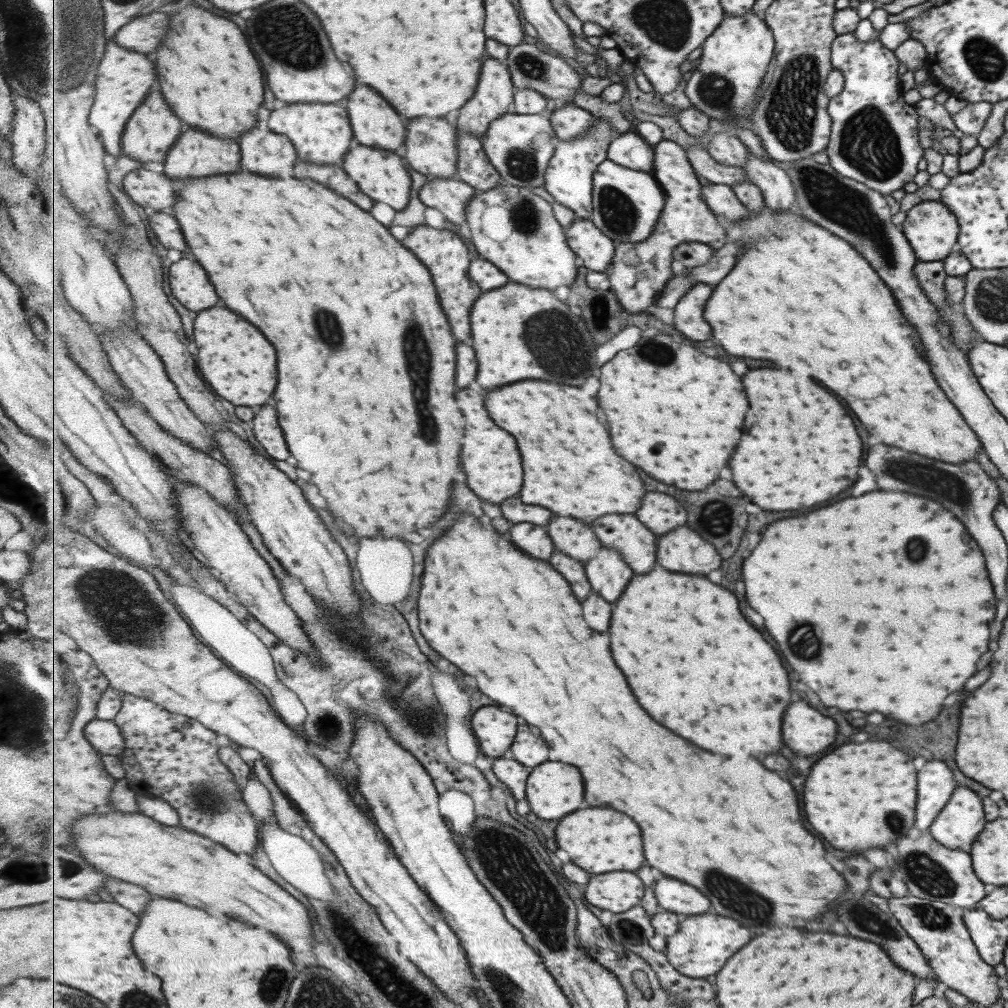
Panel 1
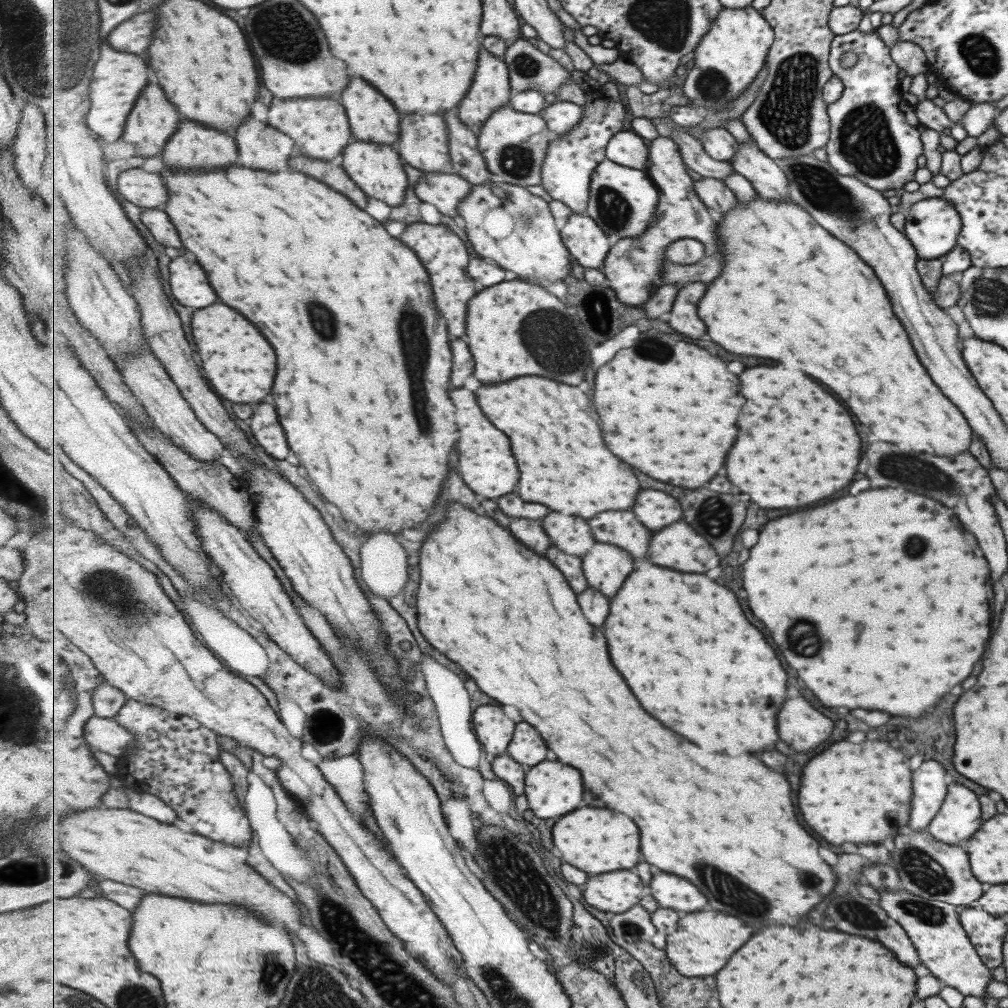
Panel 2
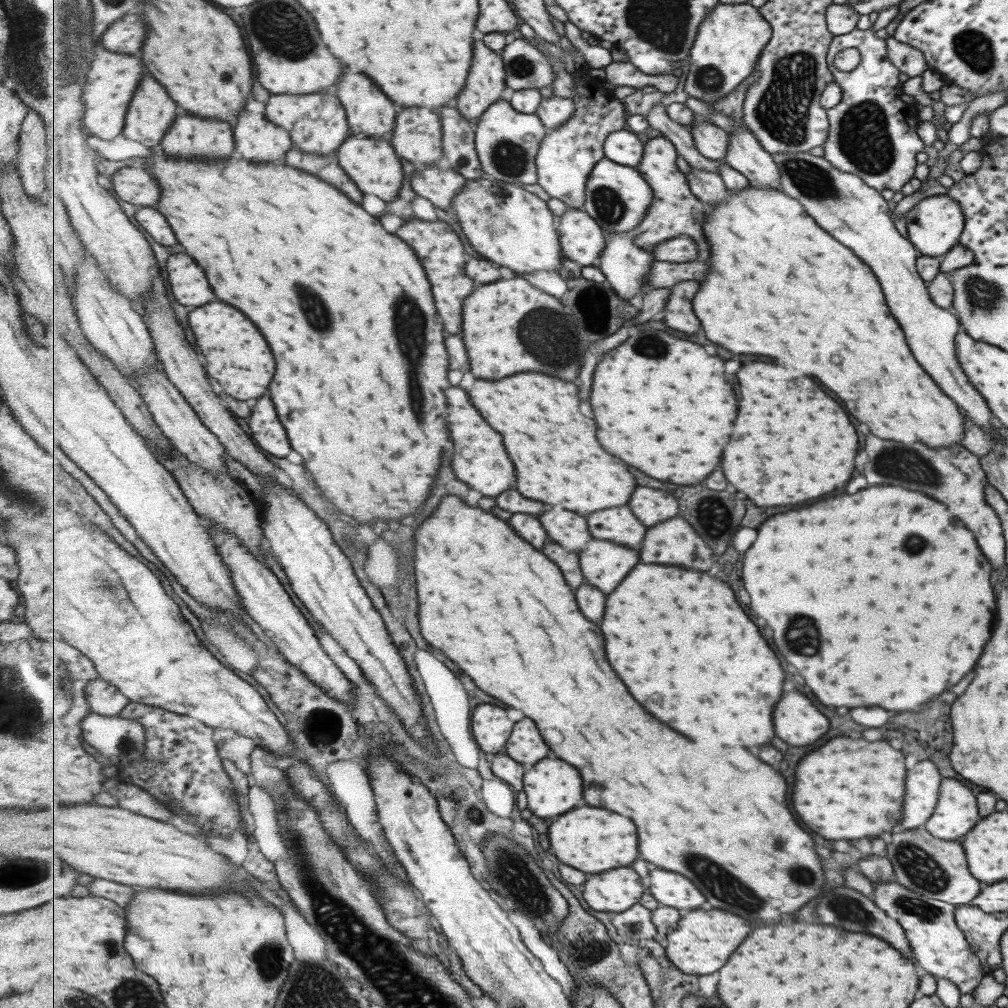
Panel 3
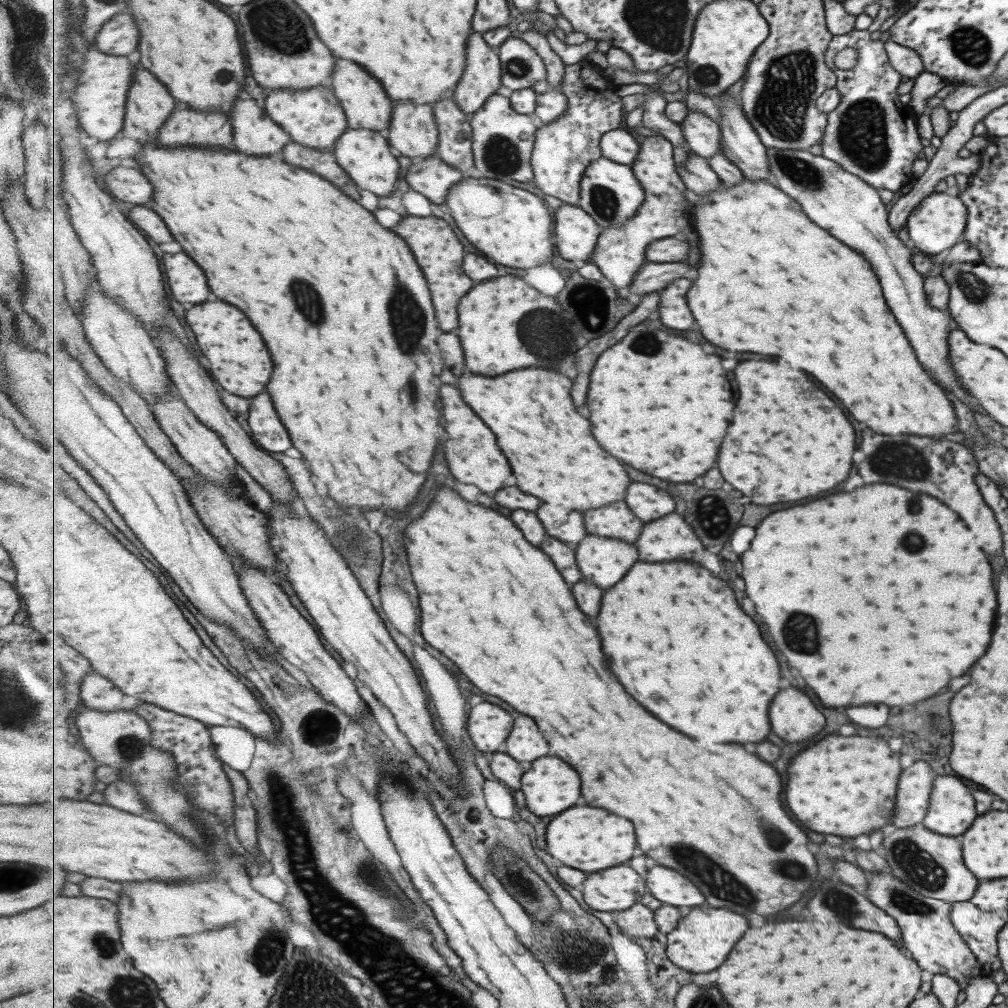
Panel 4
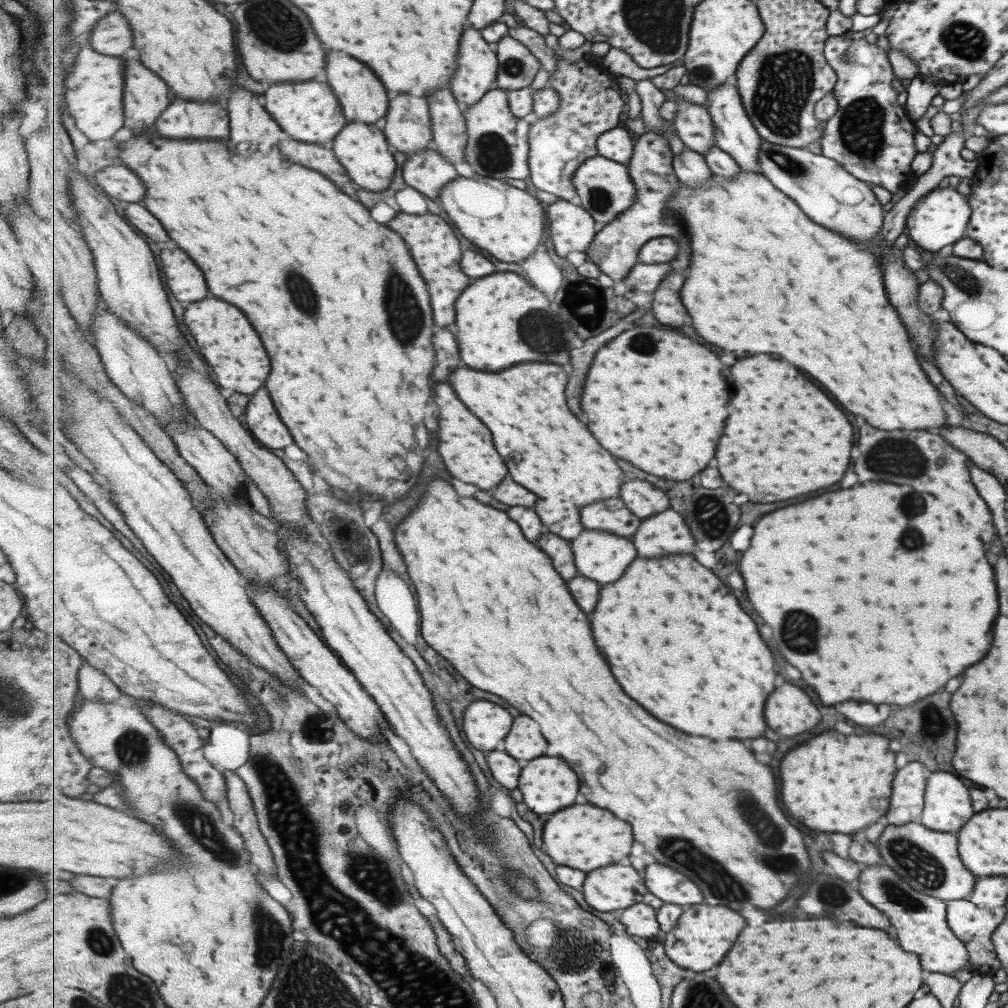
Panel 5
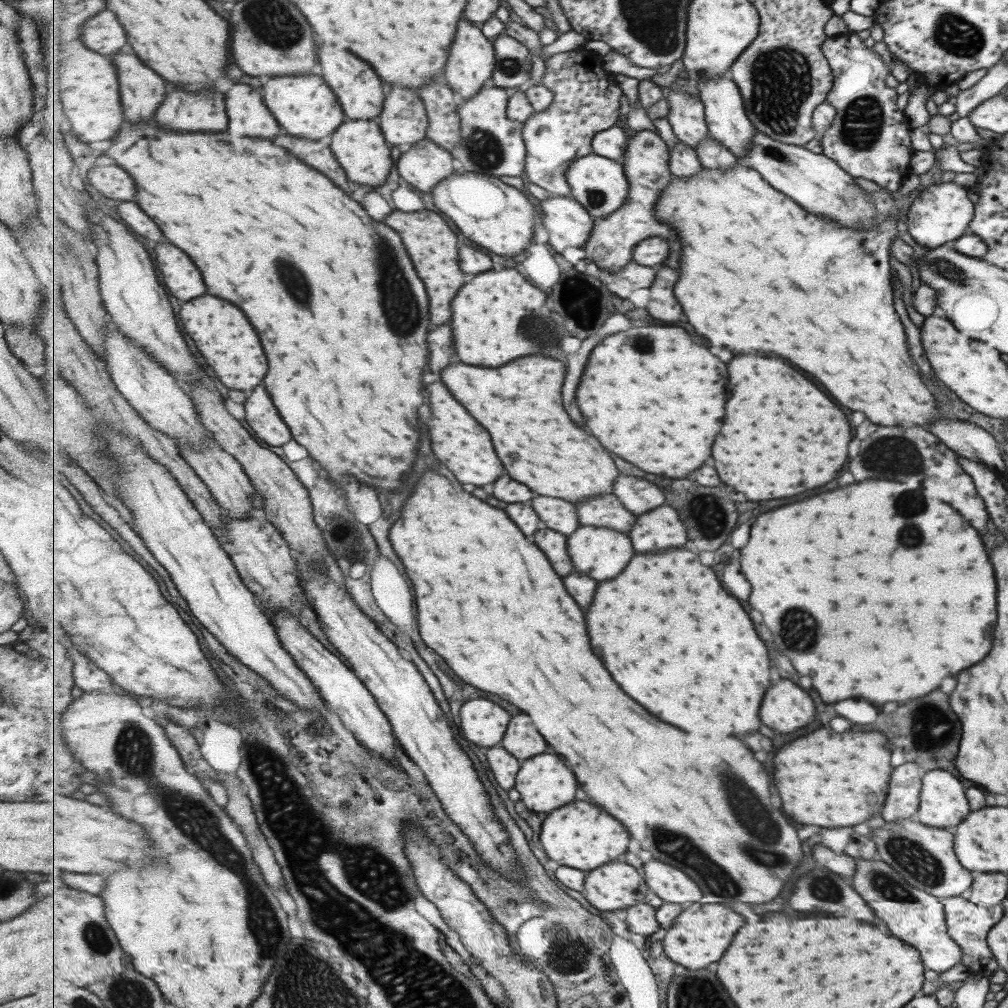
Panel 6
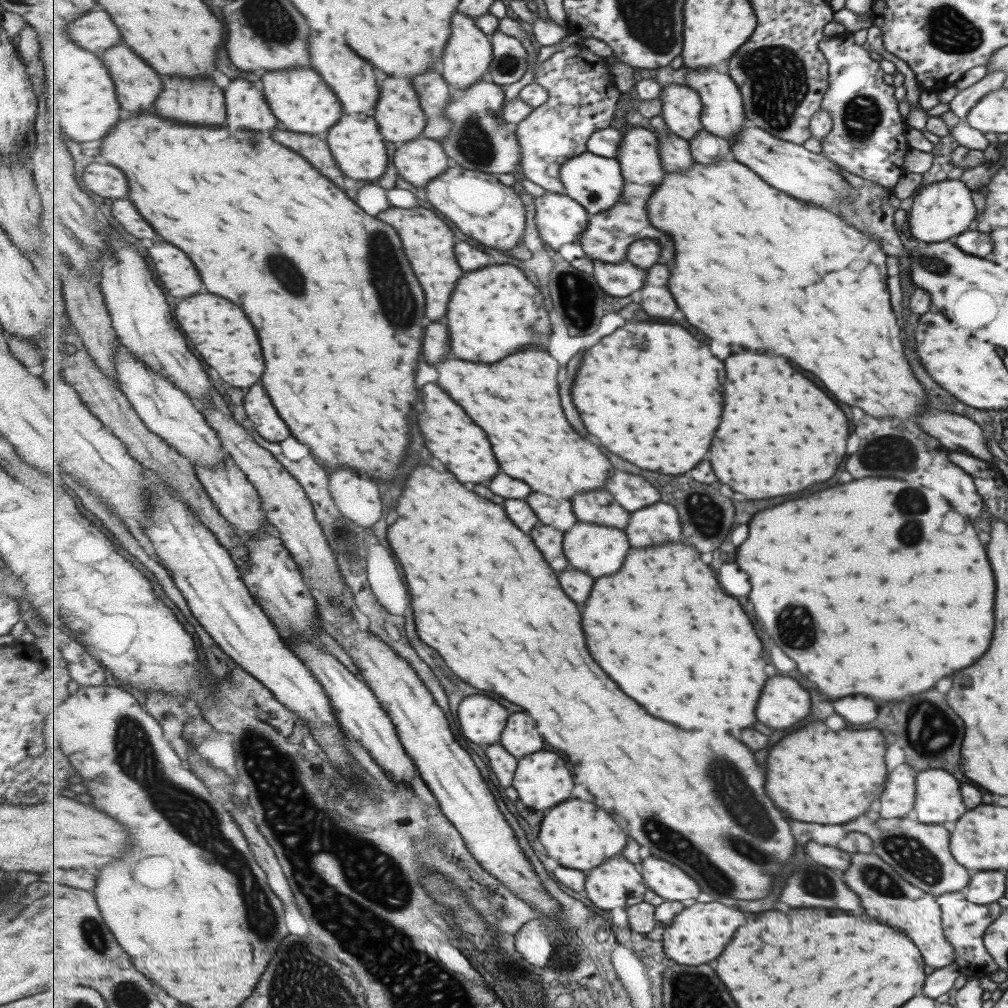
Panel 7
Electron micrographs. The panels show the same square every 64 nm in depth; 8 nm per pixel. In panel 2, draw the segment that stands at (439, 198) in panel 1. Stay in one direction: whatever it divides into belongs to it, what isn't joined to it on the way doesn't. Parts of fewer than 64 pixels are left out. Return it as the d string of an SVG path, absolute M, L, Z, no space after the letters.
M425 172L425 176L415 186L417 196L425 202L434 204L445 216L460 216L462 201L474 189L467 179L458 173Z

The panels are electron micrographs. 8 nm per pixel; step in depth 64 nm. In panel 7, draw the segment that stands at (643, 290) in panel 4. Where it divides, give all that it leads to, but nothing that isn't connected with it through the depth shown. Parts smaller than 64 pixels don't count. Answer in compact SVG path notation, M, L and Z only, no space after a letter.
M603 260L593 261L597 282L613 296L625 298L631 292L643 288L647 282L647 269L639 268L629 260L621 264L609 264Z

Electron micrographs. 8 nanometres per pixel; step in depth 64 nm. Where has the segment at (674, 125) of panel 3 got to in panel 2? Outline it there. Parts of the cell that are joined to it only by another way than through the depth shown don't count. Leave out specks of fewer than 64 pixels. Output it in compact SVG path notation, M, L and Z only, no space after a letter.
M671 127L671 138L673 138L674 142L679 143L686 164L700 175L724 180L735 174L736 170L733 163L711 157L705 151L703 141L691 136L689 131L677 131L675 127Z

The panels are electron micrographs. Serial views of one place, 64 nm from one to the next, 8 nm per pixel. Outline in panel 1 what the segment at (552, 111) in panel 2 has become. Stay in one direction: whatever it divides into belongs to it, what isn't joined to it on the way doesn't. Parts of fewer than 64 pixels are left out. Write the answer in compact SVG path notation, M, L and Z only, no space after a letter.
M577 104L559 106L550 115L551 124L561 141L585 136L595 126L594 114Z

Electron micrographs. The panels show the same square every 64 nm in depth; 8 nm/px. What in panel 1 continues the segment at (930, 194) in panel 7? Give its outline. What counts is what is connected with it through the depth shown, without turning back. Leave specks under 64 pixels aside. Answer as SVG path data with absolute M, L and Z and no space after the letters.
M925 200L913 205L905 215L900 230L905 236L917 261L941 261L956 245L958 238L958 222L947 206L939 201Z

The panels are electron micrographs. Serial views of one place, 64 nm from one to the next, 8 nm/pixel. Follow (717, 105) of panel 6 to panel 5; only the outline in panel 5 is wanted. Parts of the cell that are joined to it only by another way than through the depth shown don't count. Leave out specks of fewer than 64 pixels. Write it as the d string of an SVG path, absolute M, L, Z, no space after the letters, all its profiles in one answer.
M725 82L725 84L717 86L706 94L709 102L709 113L711 113L713 123L715 123L716 146L725 152L729 152L739 162L743 171L763 174L763 167L759 163L763 139L753 121L749 118L745 106L743 106L738 86L735 87Z

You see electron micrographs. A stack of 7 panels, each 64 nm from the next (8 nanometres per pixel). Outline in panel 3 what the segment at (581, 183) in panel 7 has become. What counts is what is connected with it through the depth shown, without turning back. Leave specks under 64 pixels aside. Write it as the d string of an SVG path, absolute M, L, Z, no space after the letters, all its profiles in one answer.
M605 157L595 165L590 180L587 181L587 200L583 209L607 234L626 233L635 230L643 222L643 218L650 212L654 198L655 193L651 190L651 185L647 184L642 171L637 167L625 166Z

